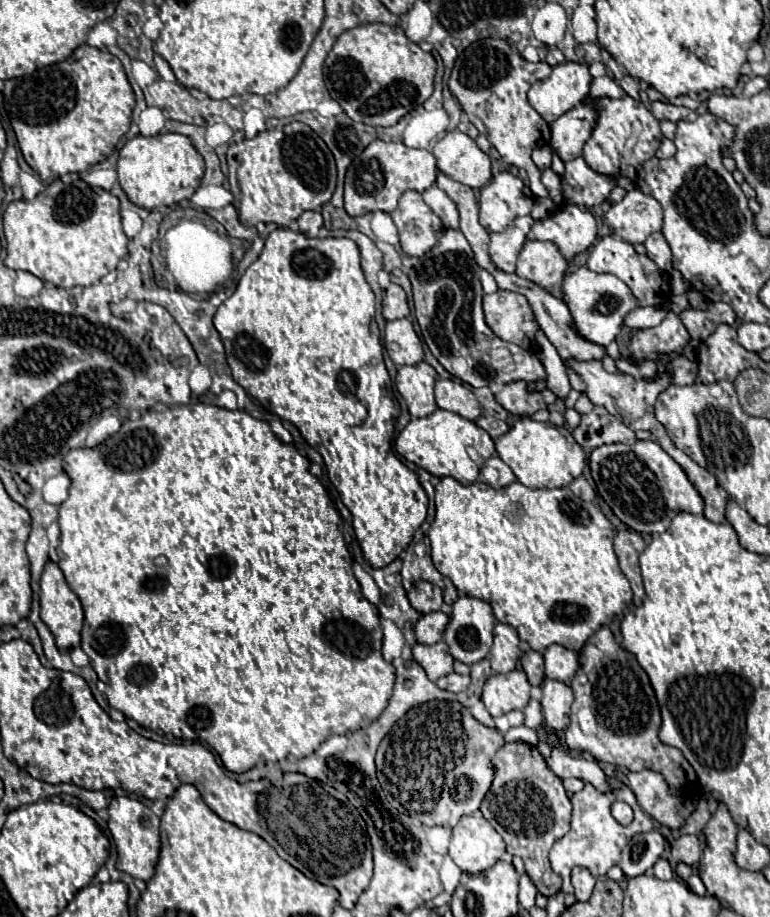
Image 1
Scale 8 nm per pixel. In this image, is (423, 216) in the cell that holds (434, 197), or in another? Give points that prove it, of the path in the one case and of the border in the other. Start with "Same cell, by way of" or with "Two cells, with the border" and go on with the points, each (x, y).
Two cells, with the border (422, 194), (425, 203), (431, 208), (431, 211), (433, 211), (435, 215), (438, 215), (439, 219), (441, 219), (441, 221), (444, 223), (444, 230)

